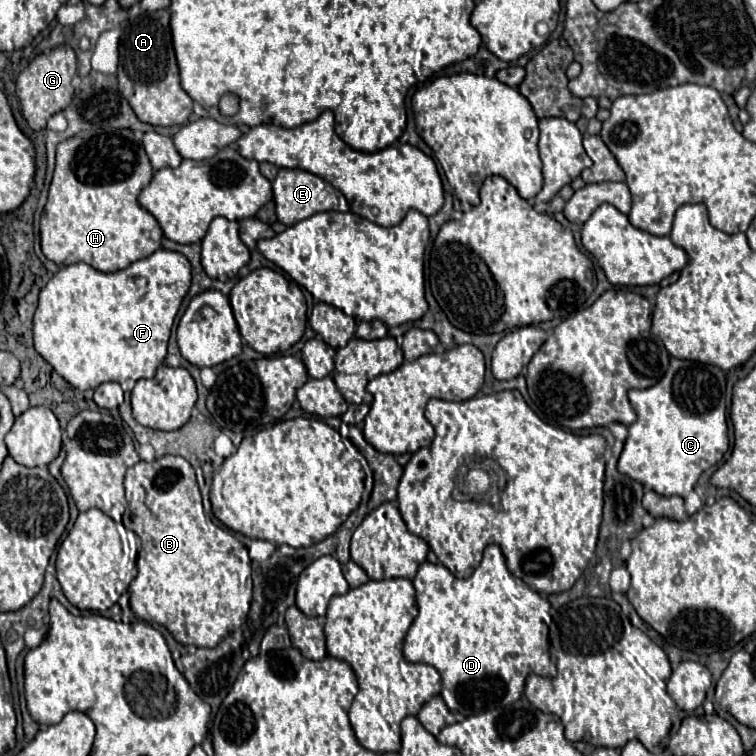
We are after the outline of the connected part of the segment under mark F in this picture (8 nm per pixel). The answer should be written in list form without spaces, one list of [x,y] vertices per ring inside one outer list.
[[[165,248],[151,256],[133,262],[119,272],[99,272],[93,266],[79,262],[61,268],[41,290],[39,304],[33,316],[35,350],[53,366],[53,370],[77,390],[97,388],[103,382],[125,382],[153,378],[167,356],[167,340],[181,300],[191,284],[189,260]]]

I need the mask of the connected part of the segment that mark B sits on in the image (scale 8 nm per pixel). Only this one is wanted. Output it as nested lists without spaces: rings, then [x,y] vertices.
[[[163,456],[163,458],[157,458],[153,462],[137,462],[135,466],[131,466],[125,474],[125,492],[127,492],[127,500],[129,500],[129,507],[126,509],[123,515],[123,524],[130,532],[135,533],[139,539],[137,548],[141,548],[139,552],[139,560],[137,560],[137,568],[139,568],[139,574],[137,578],[129,584],[129,596],[131,596],[131,610],[145,622],[157,622],[157,624],[163,624],[169,628],[169,632],[173,634],[173,638],[181,644],[195,644],[195,646],[203,646],[203,648],[215,648],[227,634],[231,634],[233,630],[237,630],[248,618],[250,605],[253,594],[253,581],[252,581],[252,569],[251,558],[247,554],[247,548],[229,532],[229,530],[223,530],[219,526],[215,526],[203,512],[203,504],[201,504],[201,492],[199,492],[199,486],[197,486],[197,478],[195,478],[195,470],[193,466],[181,458],[181,456]]]

